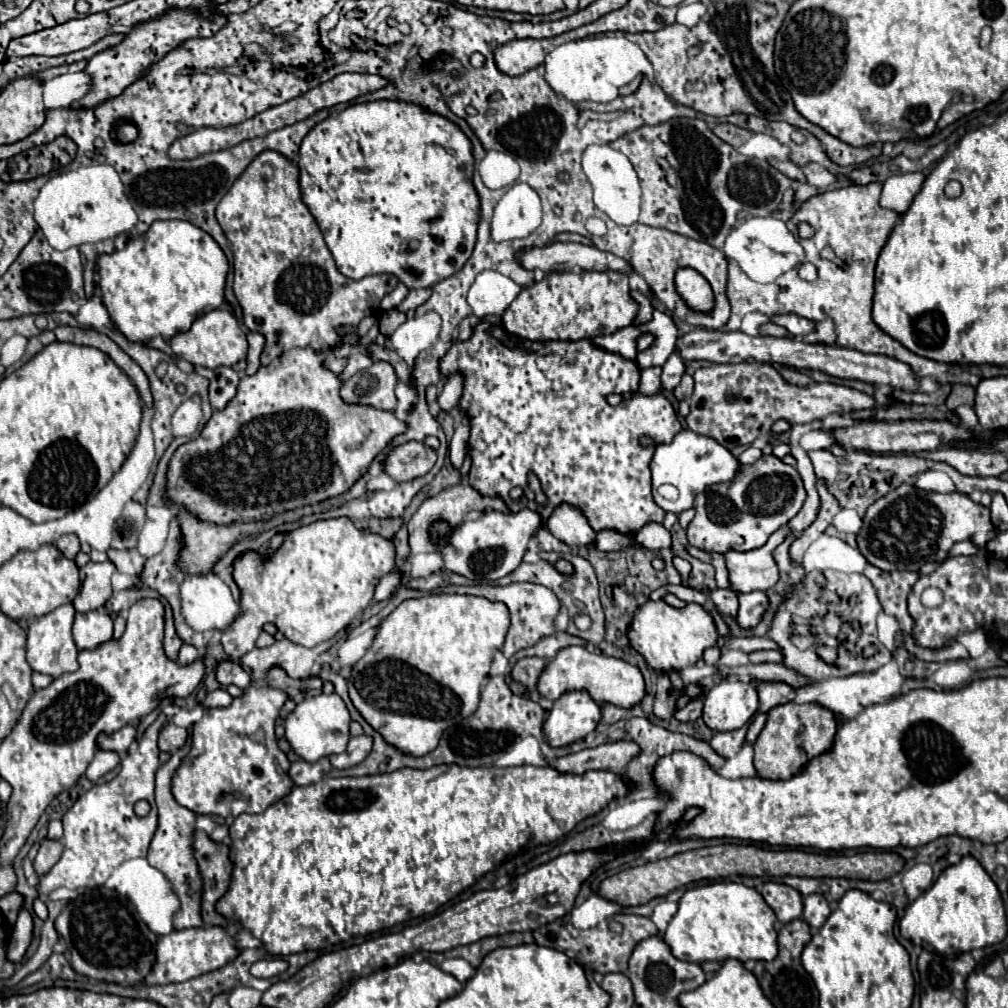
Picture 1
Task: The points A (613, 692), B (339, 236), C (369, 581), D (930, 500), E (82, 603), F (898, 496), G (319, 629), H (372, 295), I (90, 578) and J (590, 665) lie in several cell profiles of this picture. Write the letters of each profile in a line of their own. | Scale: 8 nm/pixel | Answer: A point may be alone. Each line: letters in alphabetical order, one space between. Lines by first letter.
A J
B
C G
D F
E I
H

